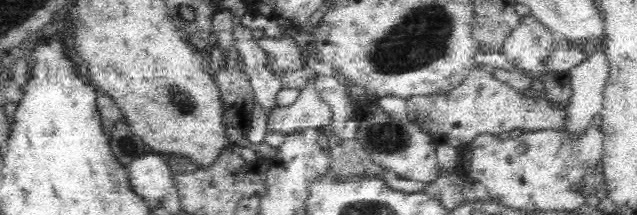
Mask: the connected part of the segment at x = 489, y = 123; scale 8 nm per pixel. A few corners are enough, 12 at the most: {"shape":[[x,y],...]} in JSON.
{"shape":[[473,68],[407,119],[463,150],[480,134],[563,131],[566,110]]}

